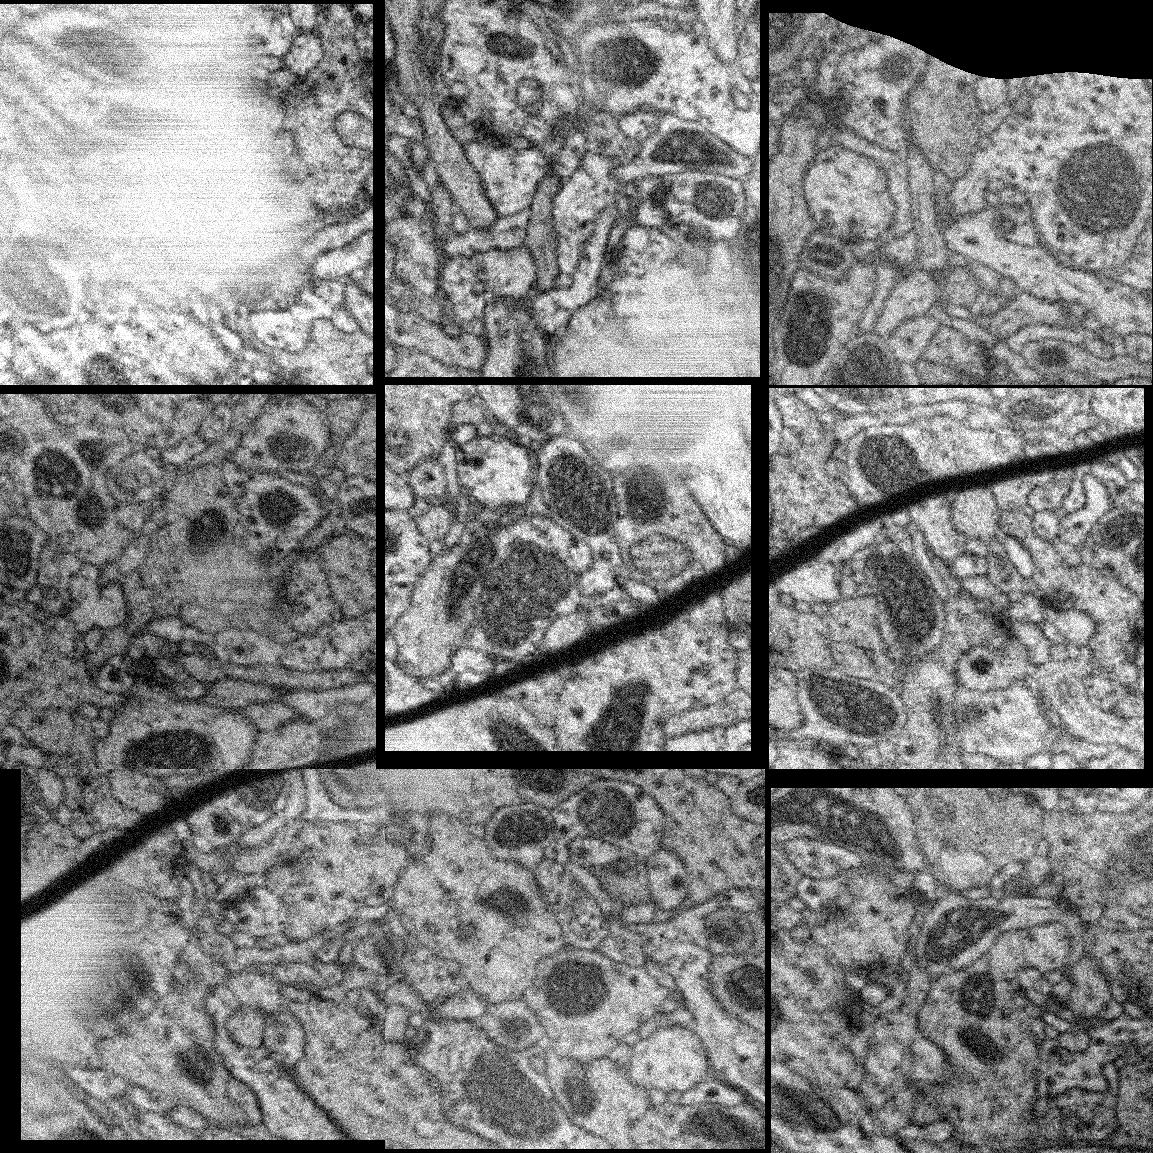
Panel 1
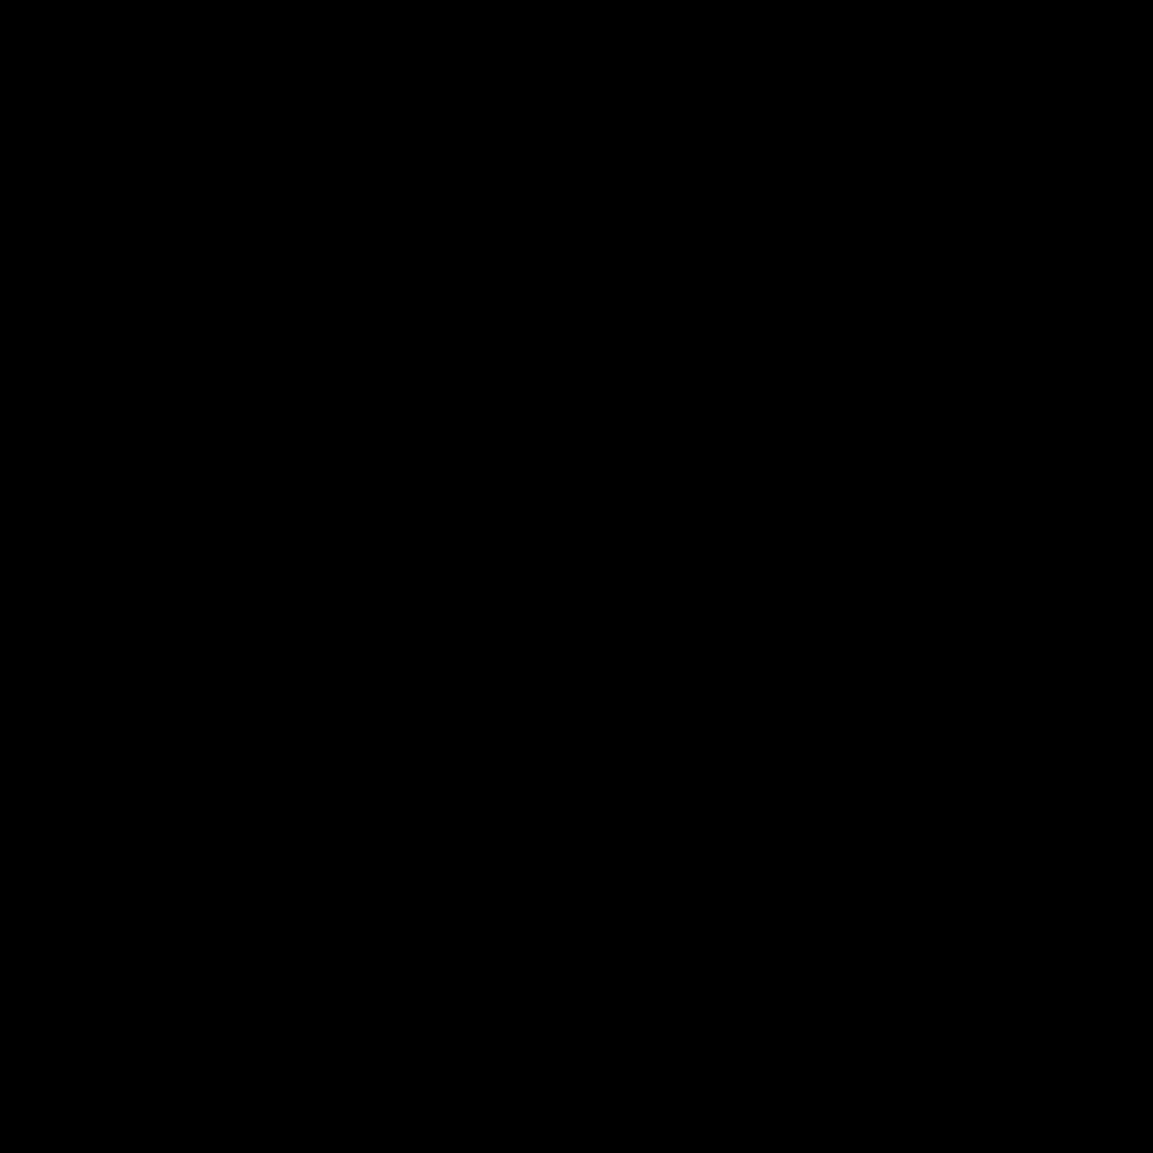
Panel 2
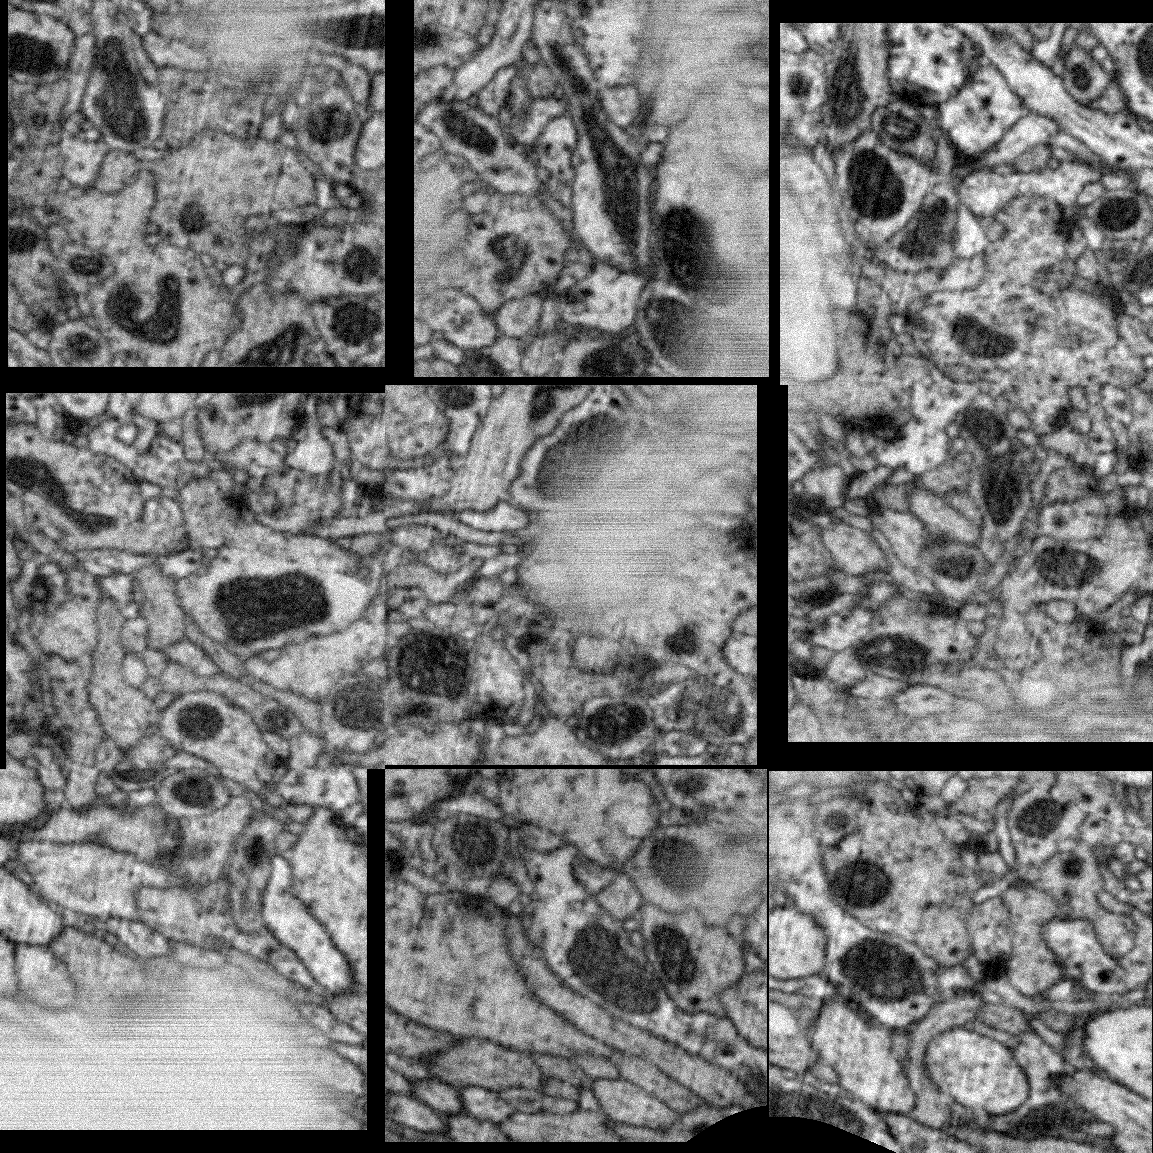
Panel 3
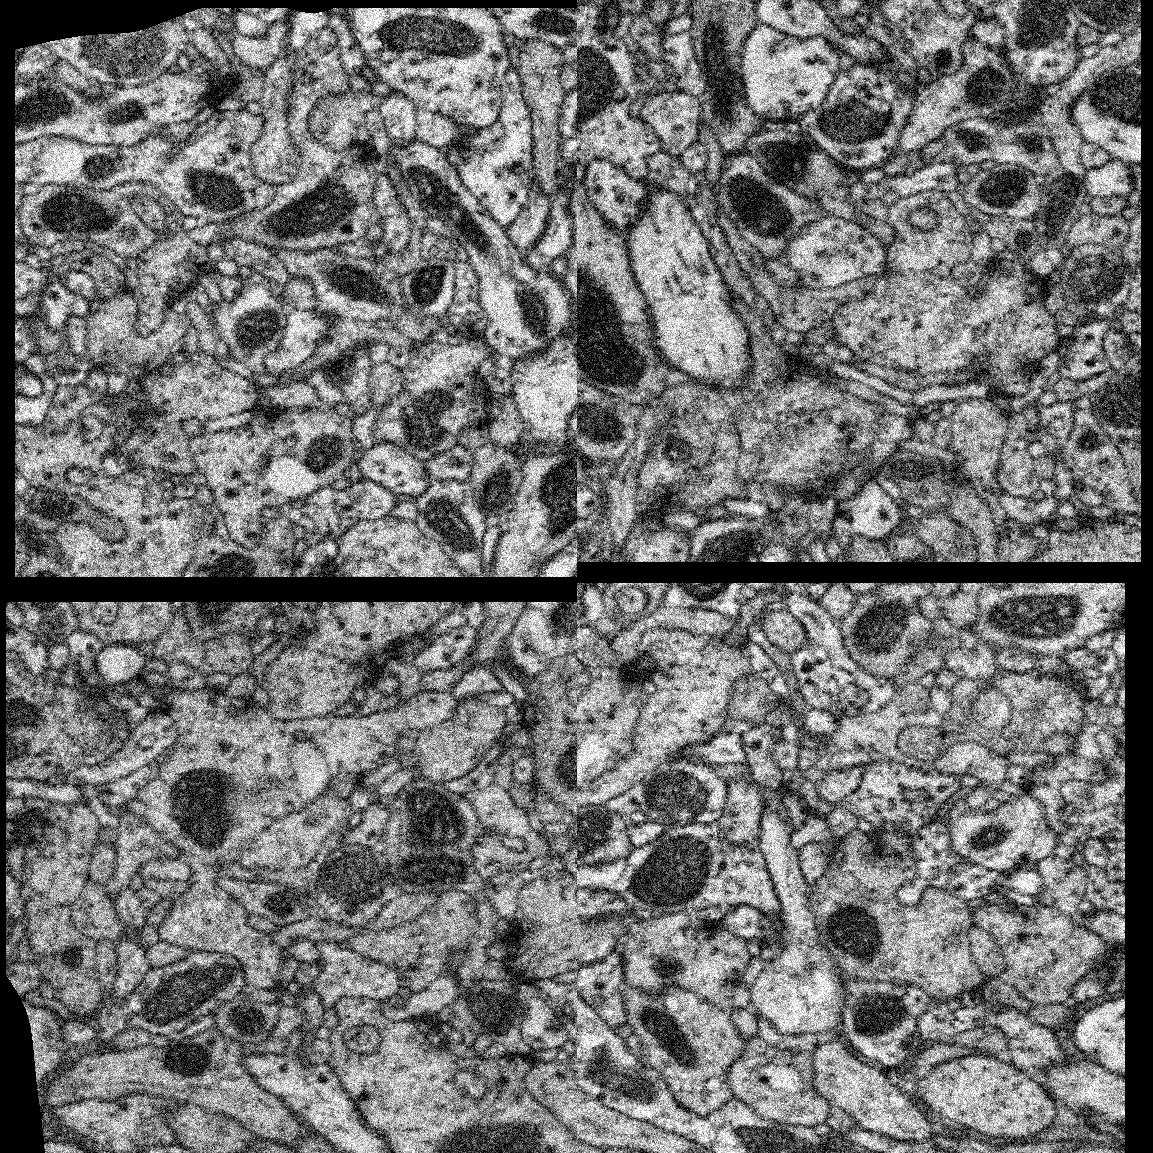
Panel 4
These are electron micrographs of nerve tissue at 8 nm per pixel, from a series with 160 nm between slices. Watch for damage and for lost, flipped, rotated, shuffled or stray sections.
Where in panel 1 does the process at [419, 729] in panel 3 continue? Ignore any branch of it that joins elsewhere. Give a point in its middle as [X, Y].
[334, 866]

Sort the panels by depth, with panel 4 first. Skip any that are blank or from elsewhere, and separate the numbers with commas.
4, 3, 1

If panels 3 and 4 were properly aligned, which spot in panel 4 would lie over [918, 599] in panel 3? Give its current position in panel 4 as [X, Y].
[882, 678]

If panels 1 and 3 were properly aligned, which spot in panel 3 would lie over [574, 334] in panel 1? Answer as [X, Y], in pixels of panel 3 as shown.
[671, 181]

